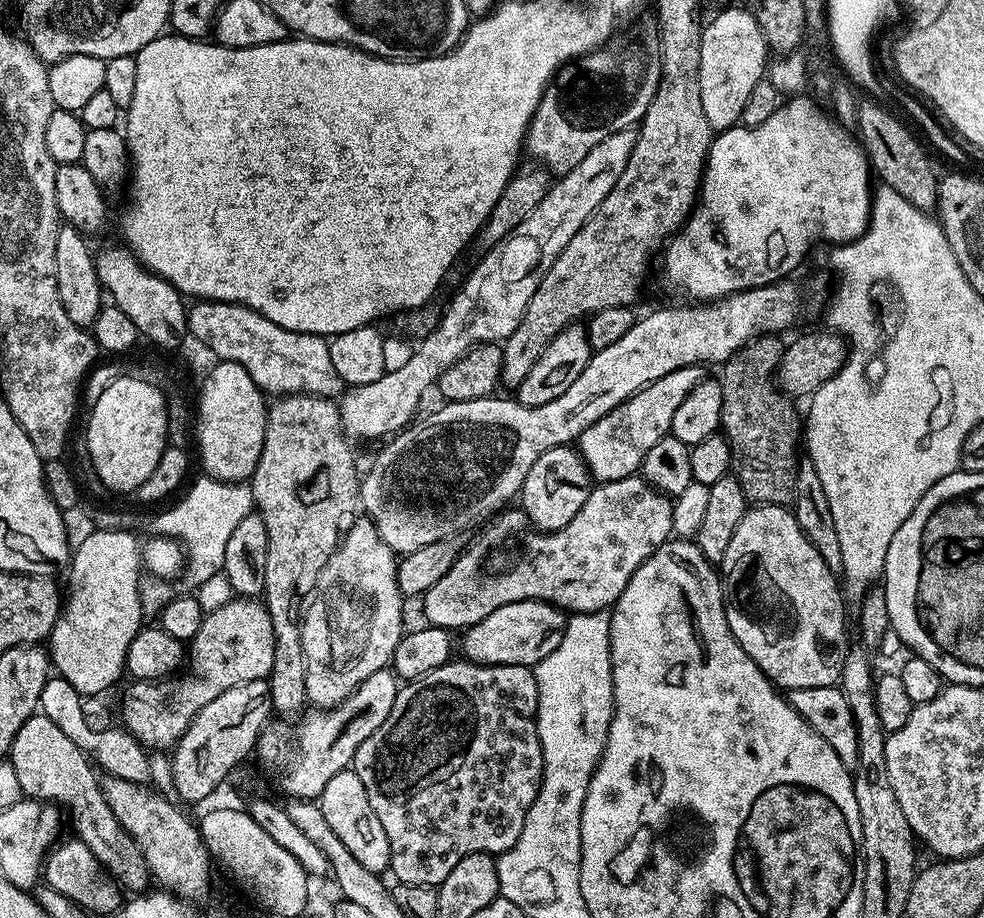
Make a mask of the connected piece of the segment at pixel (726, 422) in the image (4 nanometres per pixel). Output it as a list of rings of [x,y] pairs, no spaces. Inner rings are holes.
[[[765,334],[747,340],[729,360],[722,365],[724,373],[718,376],[722,390],[722,435],[727,440],[732,451],[731,475],[736,477],[742,486],[744,497],[756,504],[783,504],[787,505],[794,494],[796,481],[796,443],[802,440],[802,416],[796,413],[791,399],[774,383],[780,357],[786,347],[785,341],[776,334]]]

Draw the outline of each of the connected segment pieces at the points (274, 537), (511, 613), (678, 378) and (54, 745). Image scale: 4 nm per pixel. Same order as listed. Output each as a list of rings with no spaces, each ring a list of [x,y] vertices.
[[[293,394],[279,397],[275,403],[276,405],[273,403],[268,410],[262,454],[258,458],[258,466],[252,471],[250,487],[252,503],[266,526],[268,539],[262,593],[263,603],[267,607],[274,626],[274,666],[271,676],[267,679],[268,694],[273,709],[281,717],[292,718],[305,707],[308,698],[306,666],[302,654],[302,638],[296,603],[299,602],[303,592],[304,595],[311,593],[322,566],[326,566],[326,562],[336,551],[342,536],[340,519],[352,507],[357,507],[361,477],[358,472],[356,476],[356,460],[352,457],[352,448],[348,445],[349,437],[341,423],[340,410],[335,399],[327,396]]]
[[[523,600],[498,606],[494,614],[486,614],[464,633],[463,659],[473,664],[522,664],[534,666],[562,642],[566,616],[554,604],[544,600]]]
[[[691,364],[670,374],[662,374],[662,378],[635,392],[629,400],[622,401],[617,408],[610,410],[610,414],[586,426],[578,441],[578,451],[593,481],[605,484],[637,475],[654,442],[671,433],[674,413],[678,406],[682,406],[686,394],[690,394],[694,386],[704,383],[704,372],[701,365]]]
[[[37,714],[24,722],[9,748],[8,762],[16,772],[25,797],[42,802],[57,802],[72,812],[73,831],[77,838],[88,847],[104,869],[118,876],[125,889],[149,885],[150,873],[140,847],[114,817],[114,812],[106,802],[99,775],[96,776],[97,771],[88,756],[52,720]]]

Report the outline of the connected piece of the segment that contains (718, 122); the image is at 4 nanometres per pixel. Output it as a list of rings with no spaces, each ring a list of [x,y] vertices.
[[[747,7],[728,8],[703,25],[700,34],[700,93],[706,122],[713,130],[741,123],[743,107],[754,86],[765,79],[770,49],[756,17]]]

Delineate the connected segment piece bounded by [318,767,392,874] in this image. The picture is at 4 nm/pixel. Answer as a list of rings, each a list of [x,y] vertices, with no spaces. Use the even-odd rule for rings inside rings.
[[[346,767],[335,774],[318,799],[318,805],[330,824],[331,830],[338,834],[344,846],[366,869],[377,874],[389,871],[392,862],[390,842],[386,838],[386,830],[382,830],[382,822],[378,822],[378,814],[374,814],[374,806],[370,806],[370,798],[366,794],[366,786],[362,786],[362,778],[351,767]]]

